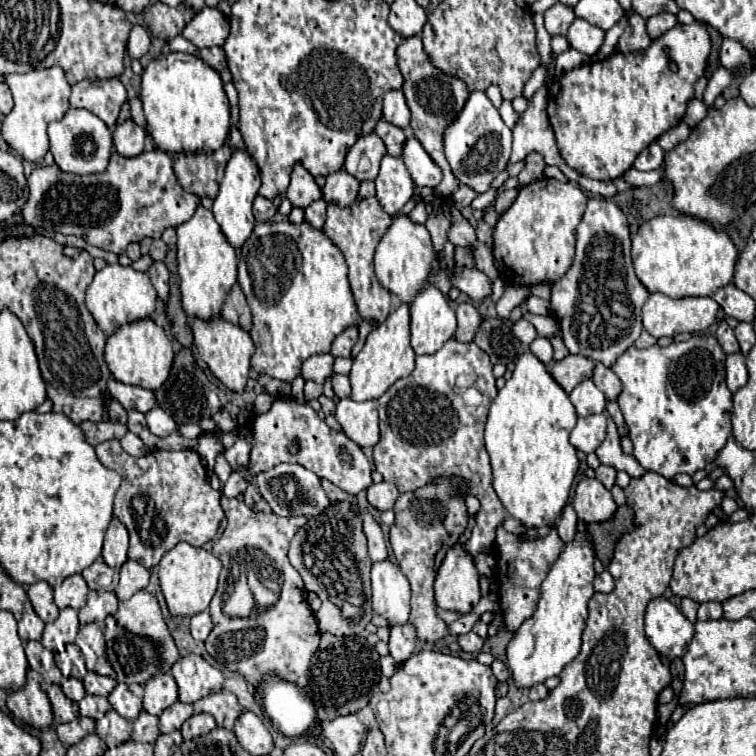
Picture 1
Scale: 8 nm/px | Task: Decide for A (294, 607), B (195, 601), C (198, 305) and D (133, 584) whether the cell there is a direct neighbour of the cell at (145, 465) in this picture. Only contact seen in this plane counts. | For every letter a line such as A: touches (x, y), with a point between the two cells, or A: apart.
A: touches (221, 507)
B: touches (177, 544)
C: apart
D: touches (138, 562)

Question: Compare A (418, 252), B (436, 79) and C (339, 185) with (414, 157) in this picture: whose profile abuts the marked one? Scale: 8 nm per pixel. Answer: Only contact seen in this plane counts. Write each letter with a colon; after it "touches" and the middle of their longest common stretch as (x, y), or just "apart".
A: apart
B: touches (430, 157)
C: apart

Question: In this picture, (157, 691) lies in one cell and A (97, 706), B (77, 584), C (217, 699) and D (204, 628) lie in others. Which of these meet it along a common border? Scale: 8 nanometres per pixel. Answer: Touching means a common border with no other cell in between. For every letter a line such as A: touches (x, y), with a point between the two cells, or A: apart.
A: apart
B: apart
C: apart
D: apart

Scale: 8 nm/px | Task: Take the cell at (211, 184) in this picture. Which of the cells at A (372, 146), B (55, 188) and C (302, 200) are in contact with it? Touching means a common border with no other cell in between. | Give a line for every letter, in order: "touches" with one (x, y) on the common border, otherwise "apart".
A: apart
B: touches (179, 183)
C: apart

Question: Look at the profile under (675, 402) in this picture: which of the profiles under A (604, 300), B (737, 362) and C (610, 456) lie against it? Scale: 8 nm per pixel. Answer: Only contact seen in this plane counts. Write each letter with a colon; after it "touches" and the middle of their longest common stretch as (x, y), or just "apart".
A: touches (621, 355)
B: touches (725, 376)
C: touches (638, 462)

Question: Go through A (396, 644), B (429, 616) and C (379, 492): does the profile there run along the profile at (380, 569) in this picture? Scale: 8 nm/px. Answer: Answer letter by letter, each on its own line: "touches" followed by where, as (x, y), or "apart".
A: touches (399, 624)
B: touches (410, 589)
C: apart

